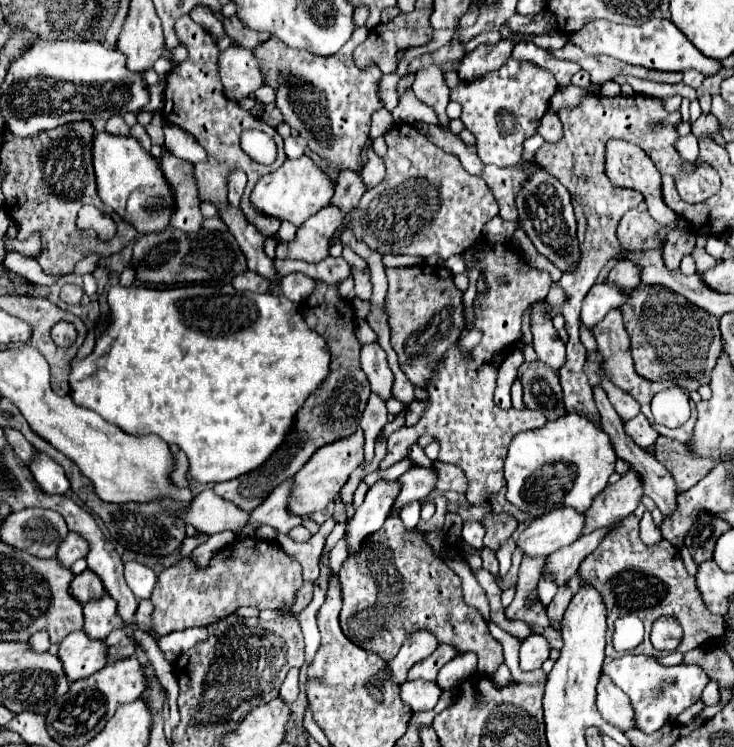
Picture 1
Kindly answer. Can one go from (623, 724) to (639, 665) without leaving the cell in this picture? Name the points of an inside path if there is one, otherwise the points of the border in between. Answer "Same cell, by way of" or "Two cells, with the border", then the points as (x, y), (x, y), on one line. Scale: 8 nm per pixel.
Two cells, with the border (603, 671), (608, 674), (618, 688), (621, 688), (628, 695), (634, 709), (635, 729)

